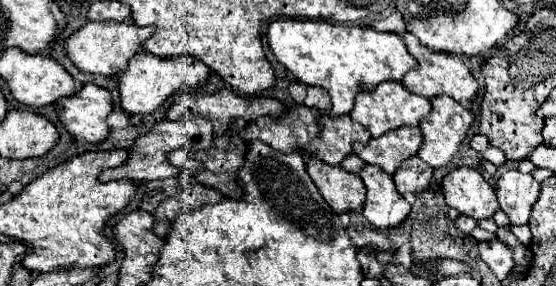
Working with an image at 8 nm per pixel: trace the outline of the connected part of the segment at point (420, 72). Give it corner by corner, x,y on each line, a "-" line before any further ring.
397,32
397,36
403,36
405,40
405,46
409,48
409,54
417,60
417,68
409,70
403,78
401,78
401,84
413,92
413,94
419,94
419,96
425,96
425,98
435,98
435,96
441,96
441,94
447,94
451,96
453,100
465,104
465,102
471,102
475,96
477,96
477,80
471,76
469,68
461,62
459,56
453,56
453,54
447,54
447,52
433,52
429,48
425,48
411,32

